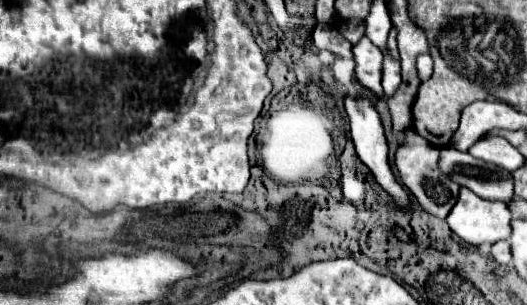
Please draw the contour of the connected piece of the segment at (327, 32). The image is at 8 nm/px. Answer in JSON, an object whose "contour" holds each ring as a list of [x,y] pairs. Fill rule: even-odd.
{"contour":[[[318,23],[316,31],[312,33],[312,39],[314,39],[316,49],[326,49],[326,51],[342,57],[342,59],[352,59],[352,55],[350,55],[352,43],[346,41],[334,25]]]}

